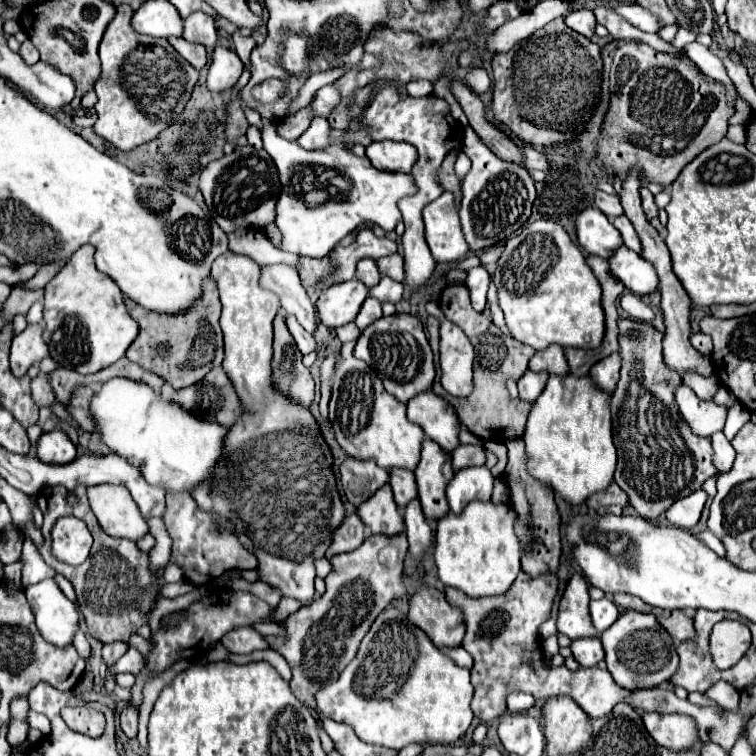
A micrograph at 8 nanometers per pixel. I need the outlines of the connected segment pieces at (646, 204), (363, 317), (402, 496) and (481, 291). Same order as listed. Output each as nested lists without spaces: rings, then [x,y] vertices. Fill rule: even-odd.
[[[642,185],[642,189],[640,189],[640,197],[642,197],[642,209],[644,209],[644,213],[646,213],[646,219],[650,221],[650,219],[654,219],[654,217],[658,217],[658,207],[656,207],[656,203],[654,203],[654,197],[652,197],[652,193]]]
[[[366,297],[358,317],[354,319],[354,323],[360,327],[360,329],[366,329],[370,323],[374,323],[376,319],[382,317],[382,303],[380,301],[374,301],[374,297]]]
[[[390,469],[390,487],[394,491],[394,501],[400,507],[406,507],[406,503],[418,495],[414,473],[408,469]]]
[[[482,265],[468,269],[466,275],[468,275],[466,277],[466,287],[468,287],[470,297],[472,297],[472,307],[476,311],[484,311],[484,307],[486,307],[486,291],[488,291],[488,285],[490,285],[490,275]]]

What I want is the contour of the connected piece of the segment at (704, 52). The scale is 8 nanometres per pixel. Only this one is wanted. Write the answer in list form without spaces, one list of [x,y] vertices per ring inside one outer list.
[[[694,41],[694,43],[688,43],[688,45],[684,47],[684,51],[686,51],[686,55],[696,63],[696,67],[698,67],[704,75],[708,75],[708,77],[712,77],[712,79],[718,79],[720,83],[724,81],[724,83],[728,85],[728,97],[730,97],[730,103],[734,105],[734,101],[736,101],[736,89],[734,89],[732,81],[728,79],[722,61],[720,61],[708,47],[704,47],[704,45],[696,43],[696,41]]]

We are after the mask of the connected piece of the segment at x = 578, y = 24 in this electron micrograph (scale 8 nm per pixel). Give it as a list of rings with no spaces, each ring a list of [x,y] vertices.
[[[576,9],[572,13],[568,13],[564,17],[564,23],[574,29],[576,33],[592,39],[594,35],[594,27],[596,27],[596,19],[594,19],[594,13],[590,9]]]

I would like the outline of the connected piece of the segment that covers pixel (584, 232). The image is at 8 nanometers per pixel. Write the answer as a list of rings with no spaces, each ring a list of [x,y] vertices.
[[[586,207],[576,217],[576,235],[586,253],[608,259],[616,247],[622,245],[622,237],[612,221],[596,207]]]

